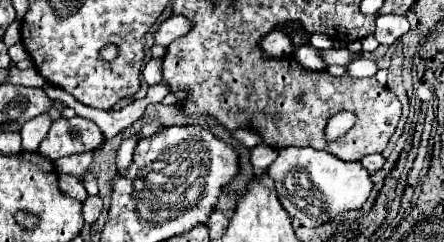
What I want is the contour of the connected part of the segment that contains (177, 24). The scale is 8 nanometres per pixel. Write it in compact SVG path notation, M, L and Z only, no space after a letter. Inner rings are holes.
M170 17L168 21L164 21L158 31L154 33L154 43L156 45L170 45L174 39L186 35L190 31L190 21L186 17Z

